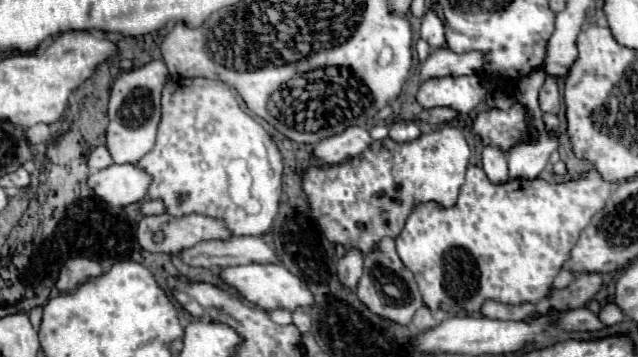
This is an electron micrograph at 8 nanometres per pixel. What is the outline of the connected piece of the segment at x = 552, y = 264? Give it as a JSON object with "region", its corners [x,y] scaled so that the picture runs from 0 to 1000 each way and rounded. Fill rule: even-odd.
{"region":[[[734,465],[730,510],[721,527],[721,549],[718,549],[715,577],[693,588],[683,571],[655,571],[652,588],[646,594],[646,605],[639,605],[633,650],[627,650],[627,661],[621,667],[621,700],[624,700],[624,717],[633,734],[633,745],[649,768],[652,796],[658,807],[658,824],[665,835],[665,852],[674,868],[693,863],[693,868],[699,868],[699,874],[705,874],[712,885],[734,885],[734,880],[749,880],[762,840],[777,840],[777,846],[790,846],[790,852],[818,852],[821,840],[843,846],[846,835],[859,829],[862,796],[865,796],[868,773],[878,762],[884,728],[890,723],[893,695],[903,683],[909,650],[922,633],[922,616],[947,577],[947,566],[956,549],[956,527],[959,527],[959,515],[944,504],[937,482],[922,482],[922,487],[912,493],[912,504],[906,504],[906,510],[884,510],[884,515],[859,515],[856,504],[840,499],[840,504],[806,504],[806,510],[793,510],[793,515],[781,515],[777,521],[777,515],[768,515],[768,504],[762,499],[755,471]]]}

